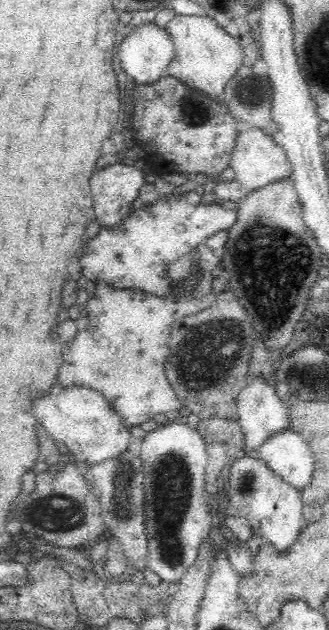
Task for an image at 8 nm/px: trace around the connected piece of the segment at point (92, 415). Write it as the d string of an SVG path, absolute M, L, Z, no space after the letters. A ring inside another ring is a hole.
M68 386L58 396L46 396L34 400L34 416L55 441L62 443L82 467L100 464L108 458L128 451L131 432L123 425L110 403L97 391L86 386Z

